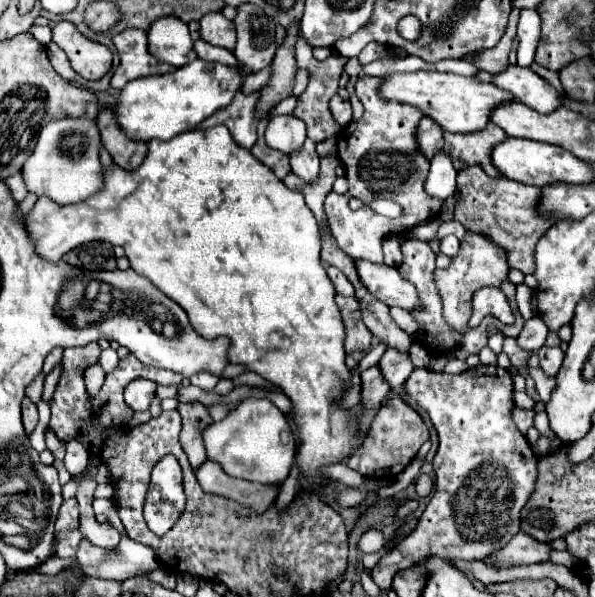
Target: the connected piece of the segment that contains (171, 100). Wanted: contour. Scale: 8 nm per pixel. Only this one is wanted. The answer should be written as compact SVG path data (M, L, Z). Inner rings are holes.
M195 58L191 64L185 64L183 68L177 68L169 74L131 80L121 90L115 108L119 124L125 130L125 134L133 140L169 140L185 130L197 128L209 114L217 112L219 108L225 108L249 74L253 72L247 70L245 64L227 66Z

